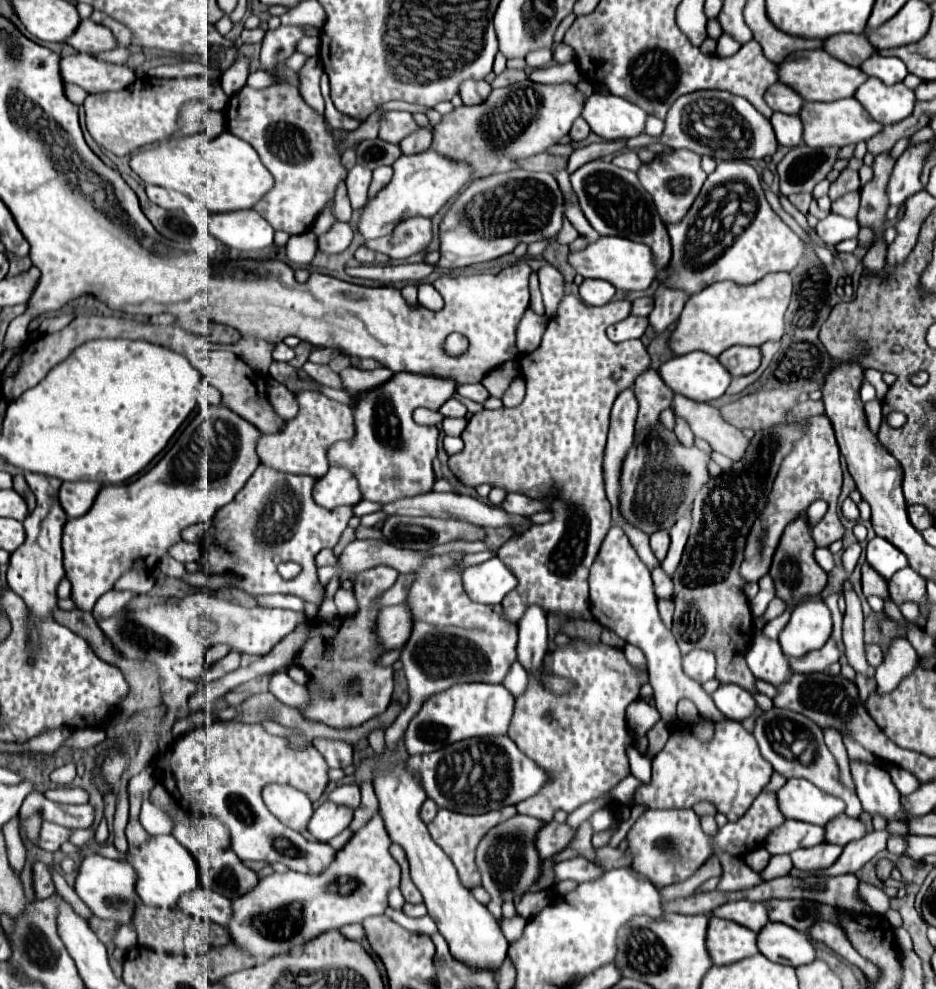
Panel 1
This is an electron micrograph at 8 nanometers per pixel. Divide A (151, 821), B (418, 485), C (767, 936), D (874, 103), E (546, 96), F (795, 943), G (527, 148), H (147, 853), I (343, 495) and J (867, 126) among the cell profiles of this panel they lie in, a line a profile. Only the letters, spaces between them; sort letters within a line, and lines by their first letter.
A
B
C F
D
E G
H
I
J

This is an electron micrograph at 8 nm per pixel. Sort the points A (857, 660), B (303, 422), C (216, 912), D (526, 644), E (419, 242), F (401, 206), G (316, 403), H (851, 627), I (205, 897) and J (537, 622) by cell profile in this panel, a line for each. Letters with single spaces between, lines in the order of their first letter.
A H
B G
C I
D J
E
F

